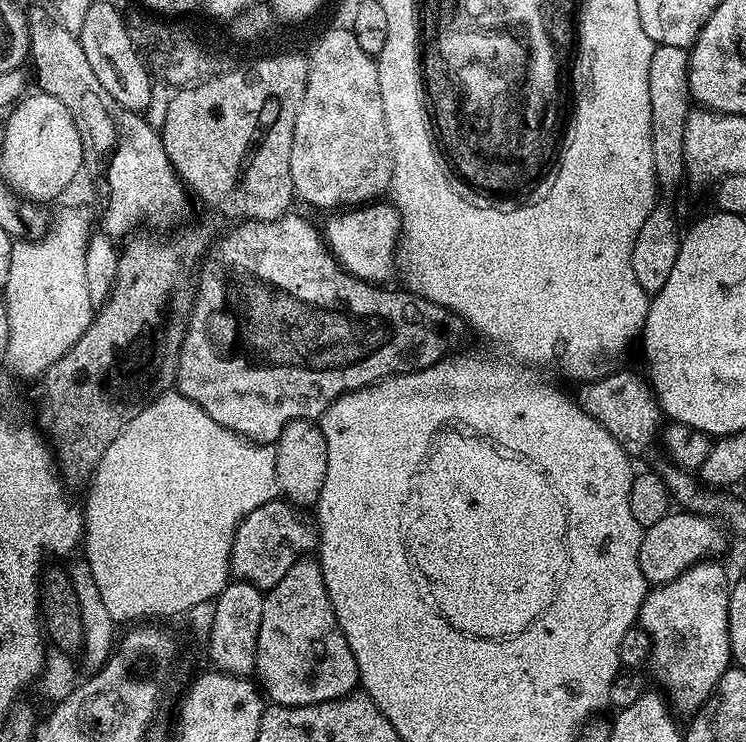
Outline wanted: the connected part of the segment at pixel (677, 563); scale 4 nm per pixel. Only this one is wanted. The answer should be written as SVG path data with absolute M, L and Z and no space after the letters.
M673 510L668 513L666 518L662 518L662 522L654 522L654 526L644 529L642 546L638 550L638 566L644 577L647 578L649 585L669 584L674 582L674 578L678 578L686 569L694 566L700 560L719 557L719 552L728 544L727 535L729 536L729 533L713 517L701 516L699 512Z

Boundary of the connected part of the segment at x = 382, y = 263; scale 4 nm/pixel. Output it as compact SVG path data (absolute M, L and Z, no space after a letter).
M369 202L337 211L322 224L324 243L334 259L360 280L388 282L398 268L398 245L402 239L400 214L391 202Z

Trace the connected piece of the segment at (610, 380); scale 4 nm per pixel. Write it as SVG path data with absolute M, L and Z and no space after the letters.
M612 372L601 374L594 380L579 385L578 403L602 430L606 430L629 454L644 452L652 443L657 443L662 428L660 404L645 377L636 372Z

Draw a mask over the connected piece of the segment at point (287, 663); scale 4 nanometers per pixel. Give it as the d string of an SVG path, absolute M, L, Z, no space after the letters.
M302 558L278 586L267 589L254 676L271 703L287 708L321 704L357 691L358 666L338 626L322 570L315 559Z

